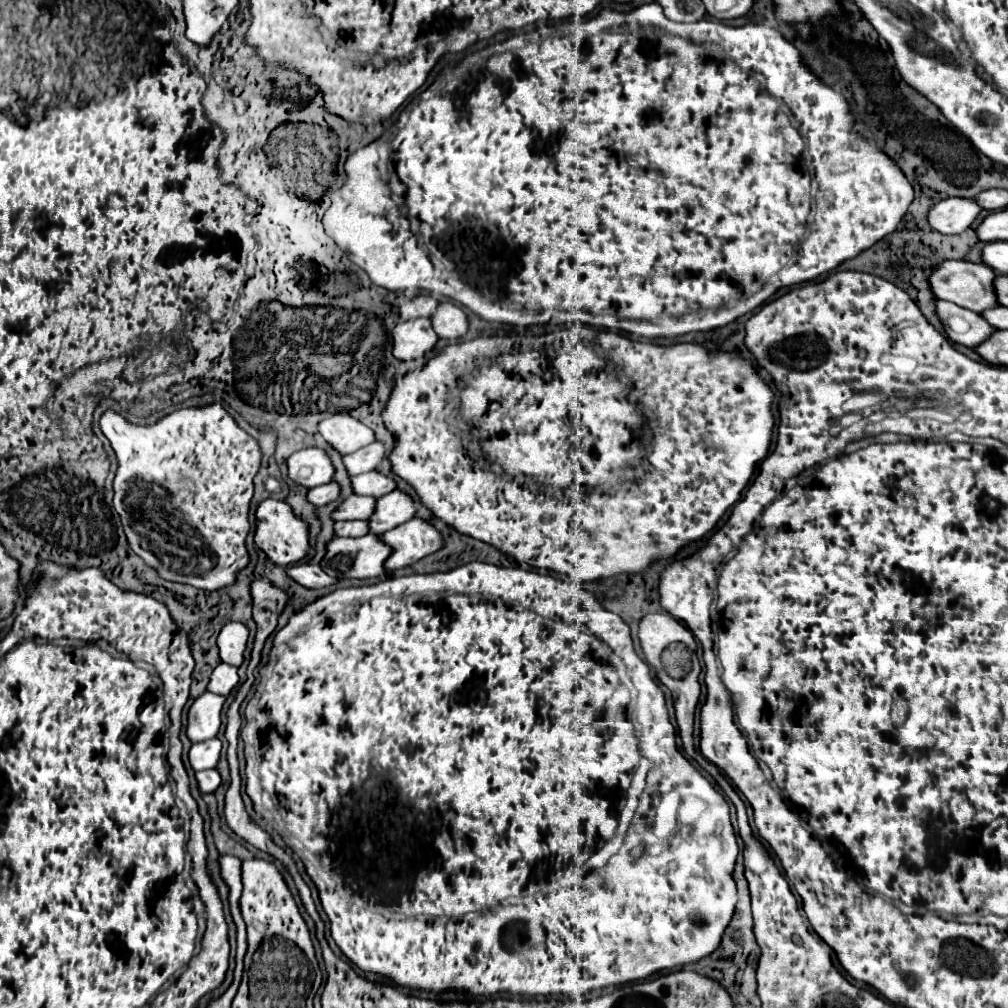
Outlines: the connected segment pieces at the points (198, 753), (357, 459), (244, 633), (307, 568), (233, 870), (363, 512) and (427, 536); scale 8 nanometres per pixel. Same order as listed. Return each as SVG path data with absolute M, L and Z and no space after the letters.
M208 739L202 743L194 743L190 747L190 765L194 771L214 769L222 757L222 741Z
M374 441L368 447L362 447L356 453L344 455L344 465L346 465L350 475L360 475L360 473L376 469L380 465L382 457L384 457L384 443Z
M226 623L218 635L220 659L228 665L240 667L244 663L244 651L250 637L250 629L244 623Z
M298 563L298 565L290 565L286 569L286 573L300 585L308 587L308 589L322 589L322 587L330 587L334 585L338 579L332 579L330 575L326 575L322 571L320 565L314 563Z
M222 855L220 857L220 867L222 867L222 877L230 887L230 911L234 919L242 919L240 913L240 893L242 893L242 861L234 855Z
M350 495L334 513L336 521L342 519L370 519L376 509L376 497L370 495Z
M414 517L408 523L382 533L380 539L392 547L392 555L386 561L388 571L408 567L444 547L442 533L430 521L420 517Z

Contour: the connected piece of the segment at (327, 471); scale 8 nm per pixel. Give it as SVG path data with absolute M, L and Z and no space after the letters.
M310 447L294 453L288 459L288 475L292 481L312 489L332 481L334 465L324 449Z

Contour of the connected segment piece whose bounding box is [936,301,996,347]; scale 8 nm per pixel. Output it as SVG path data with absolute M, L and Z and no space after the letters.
M938 301L936 311L946 327L946 335L966 347L978 347L982 339L990 337L996 331L980 313L962 309L954 303Z

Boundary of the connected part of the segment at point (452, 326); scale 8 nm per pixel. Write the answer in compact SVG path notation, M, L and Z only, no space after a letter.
M440 303L436 315L432 317L432 325L438 337L450 341L458 341L468 333L468 319L454 303Z

